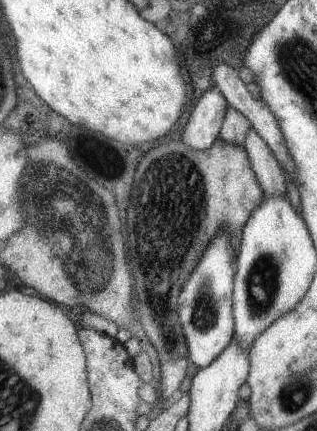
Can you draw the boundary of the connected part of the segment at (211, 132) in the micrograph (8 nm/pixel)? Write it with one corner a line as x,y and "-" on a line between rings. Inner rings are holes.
209,88
203,95
193,99
185,129
181,133
181,143
189,149
207,149
218,137
218,131
228,103
216,88

